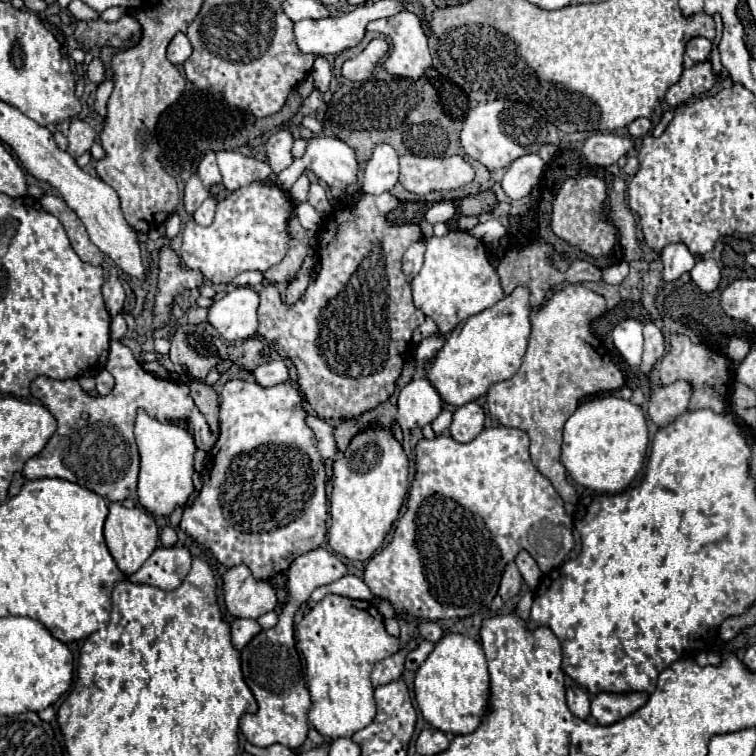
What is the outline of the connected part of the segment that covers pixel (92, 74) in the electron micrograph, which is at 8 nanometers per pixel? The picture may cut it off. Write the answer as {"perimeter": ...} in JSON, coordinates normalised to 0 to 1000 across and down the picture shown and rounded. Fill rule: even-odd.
{"perimeter":[[[122,78],[122,83],[116,86],[114,99],[116,99],[116,104],[119,104],[122,110],[132,112],[132,110],[140,104],[140,89],[138,89],[138,83],[135,83],[132,78]]]}

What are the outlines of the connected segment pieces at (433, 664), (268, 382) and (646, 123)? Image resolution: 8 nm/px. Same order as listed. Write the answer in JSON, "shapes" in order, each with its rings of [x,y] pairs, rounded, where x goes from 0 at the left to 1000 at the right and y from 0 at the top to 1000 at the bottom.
{"shapes":[[[[606,837],[587,840],[574,853],[563,874],[553,882],[548,898],[548,919],[561,951],[571,962],[593,972],[616,972],[627,967],[635,959],[648,922],[646,877],[638,853]]],[[[357,478],[357,480],[349,480],[344,483],[339,491],[333,491],[339,504],[347,509],[347,512],[360,512],[360,509],[368,509],[368,507],[376,507],[381,504],[381,485],[376,483],[376,478]]],[[[847,155],[847,157],[841,157],[841,160],[836,160],[836,163],[831,165],[831,176],[833,176],[836,181],[852,181],[852,179],[860,176],[860,171],[862,171],[862,163],[860,163],[860,157],[854,157],[854,155]]]]}

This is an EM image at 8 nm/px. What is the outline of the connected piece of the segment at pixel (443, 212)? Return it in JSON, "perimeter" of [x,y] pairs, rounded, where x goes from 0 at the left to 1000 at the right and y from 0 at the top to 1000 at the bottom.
{"perimeter":[[[582,266],[582,269],[574,269],[563,282],[561,282],[561,292],[566,292],[569,298],[579,295],[579,292],[595,292],[603,282],[603,274],[598,266]]]}

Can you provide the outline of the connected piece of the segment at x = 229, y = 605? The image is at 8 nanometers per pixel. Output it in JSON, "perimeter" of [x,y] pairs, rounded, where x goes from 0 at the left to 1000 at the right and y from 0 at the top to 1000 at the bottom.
{"perimeter":[[[325,747],[302,753],[294,766],[294,784],[299,806],[310,816],[341,819],[365,803],[365,779],[354,769],[339,769]]]}

